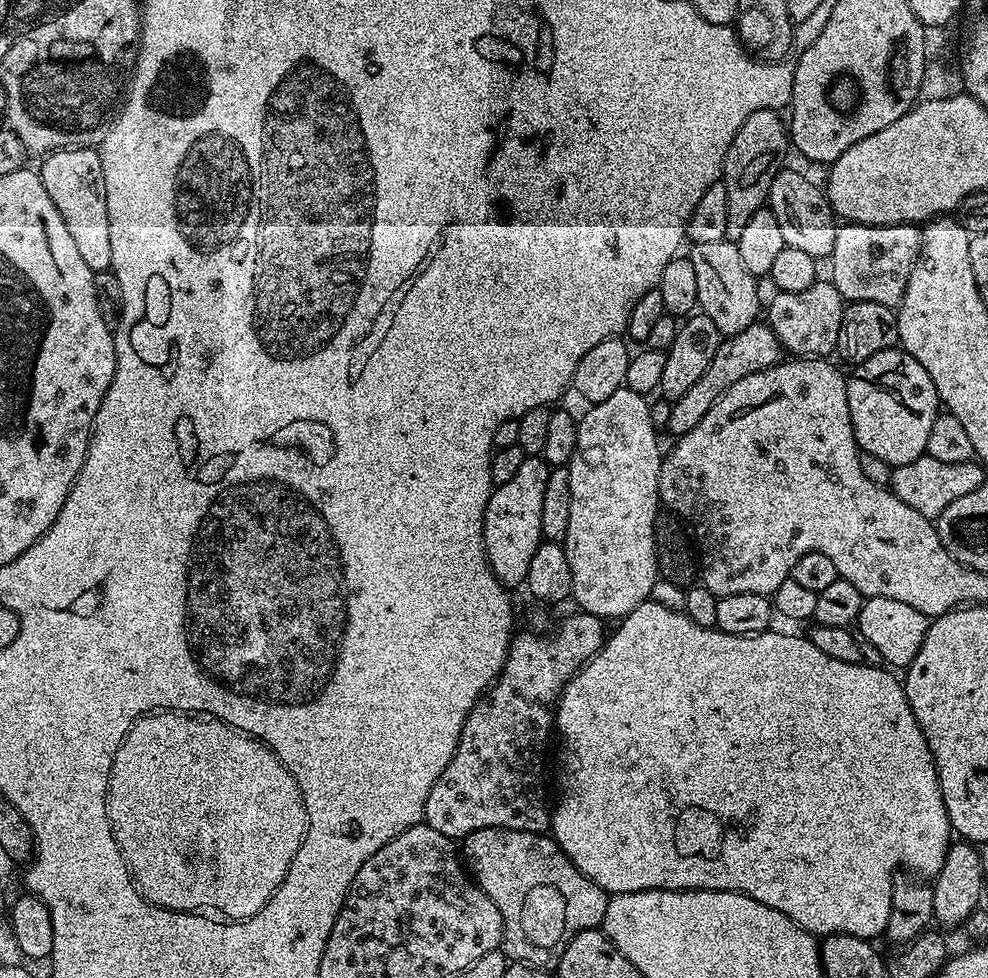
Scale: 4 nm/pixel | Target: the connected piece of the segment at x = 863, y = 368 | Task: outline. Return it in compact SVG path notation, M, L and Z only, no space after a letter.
M899 346L883 349L866 358L861 364L851 369L848 381L848 401L850 402L850 418L856 446L861 452L869 452L882 462L893 466L914 462L926 453L926 437L930 435L930 426L934 426L934 418L941 411L940 395L934 390L934 382L926 370L922 370L922 362Z

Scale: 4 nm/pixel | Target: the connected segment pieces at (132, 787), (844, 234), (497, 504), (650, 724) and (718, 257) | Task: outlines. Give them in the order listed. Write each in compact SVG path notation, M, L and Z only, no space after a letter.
M157 710L135 720L124 736L122 746L118 746L118 754L114 758L108 779L108 821L112 827L112 836L117 842L124 842L124 834L126 840L128 836L136 836L138 840L140 836L150 836L154 826L154 834L172 834L172 844L206 844L206 860L218 860L218 870L232 870L232 912L227 917L232 922L249 920L267 906L280 883L286 878L290 862L294 862L294 854L298 854L298 846L302 846L304 835L308 832L308 815L298 782L265 744L231 728L221 720L203 714L185 714L171 710Z
M841 223L836 230L834 250L830 257L832 276L830 283L845 301L878 302L895 309L906 290L912 268L920 251L921 229L915 224L873 224Z
M536 454L525 455L522 467L510 478L492 489L492 497L484 511L484 549L492 572L505 586L523 585L528 579L530 558L542 543L542 501L550 466Z
M649 598L644 603L639 604L626 617L623 617L615 625L616 629L611 629L610 635L605 639L604 645L594 653L583 668L573 676L572 681L565 686L560 700L556 704L554 713L554 728L560 732L560 740L564 745L560 748L560 784L564 787L564 793L560 796L560 801L554 804L550 812L550 835L555 840L557 846L594 882L602 891L609 894L617 892L645 892L661 888L671 892L687 892L689 890L703 890L705 892L740 892L743 896L754 898L790 918L798 926L802 926L807 932L812 933L817 938L831 936L832 934L850 934L863 940L875 941L884 936L884 927L890 918L890 906L892 905L892 877L901 870L907 870L921 878L934 878L938 870L942 870L942 862L946 862L946 854L954 840L952 823L946 814L946 802L942 798L940 789L940 779L936 773L936 763L932 757L930 746L910 710L910 702L904 693L903 683L891 676L893 673L887 667L872 667L863 663L851 664L850 662L838 662L838 658L829 658L810 642L807 635L787 636L784 632L769 630L759 632L753 636L739 636L738 634L726 634L719 628L707 628L698 626L683 611L675 612L672 608L667 608L664 604L655 604L655 599Z
M725 238L722 240L701 239L700 244L687 253L690 262L694 262L694 274L698 281L698 308L714 326L718 326L721 337L727 338L746 330L746 326L757 323L762 312L760 292L756 289L757 277L742 266L742 258L738 254L735 242Z

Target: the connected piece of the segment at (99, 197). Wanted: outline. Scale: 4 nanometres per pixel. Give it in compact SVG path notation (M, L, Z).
M95 147L60 148L49 152L39 165L40 181L50 194L66 230L70 230L72 240L78 249L78 255L86 261L86 266L95 274L111 269L110 258L110 222L106 210L106 186L102 178L100 153Z

